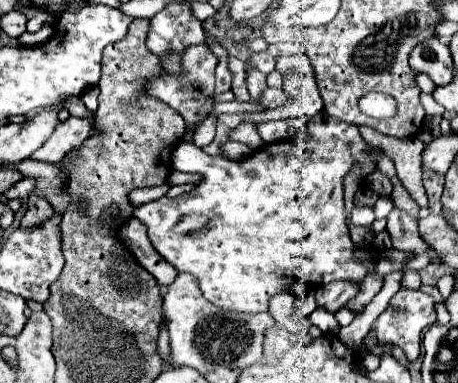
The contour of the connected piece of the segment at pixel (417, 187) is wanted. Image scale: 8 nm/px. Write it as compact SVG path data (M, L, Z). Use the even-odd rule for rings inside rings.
M359 126L359 132L367 144L379 146L389 158L393 158L397 166L397 176L411 194L411 198L419 206L427 206L427 196L421 180L421 150L425 144L419 138L407 138L407 140L395 140L391 136L379 134L373 128Z

